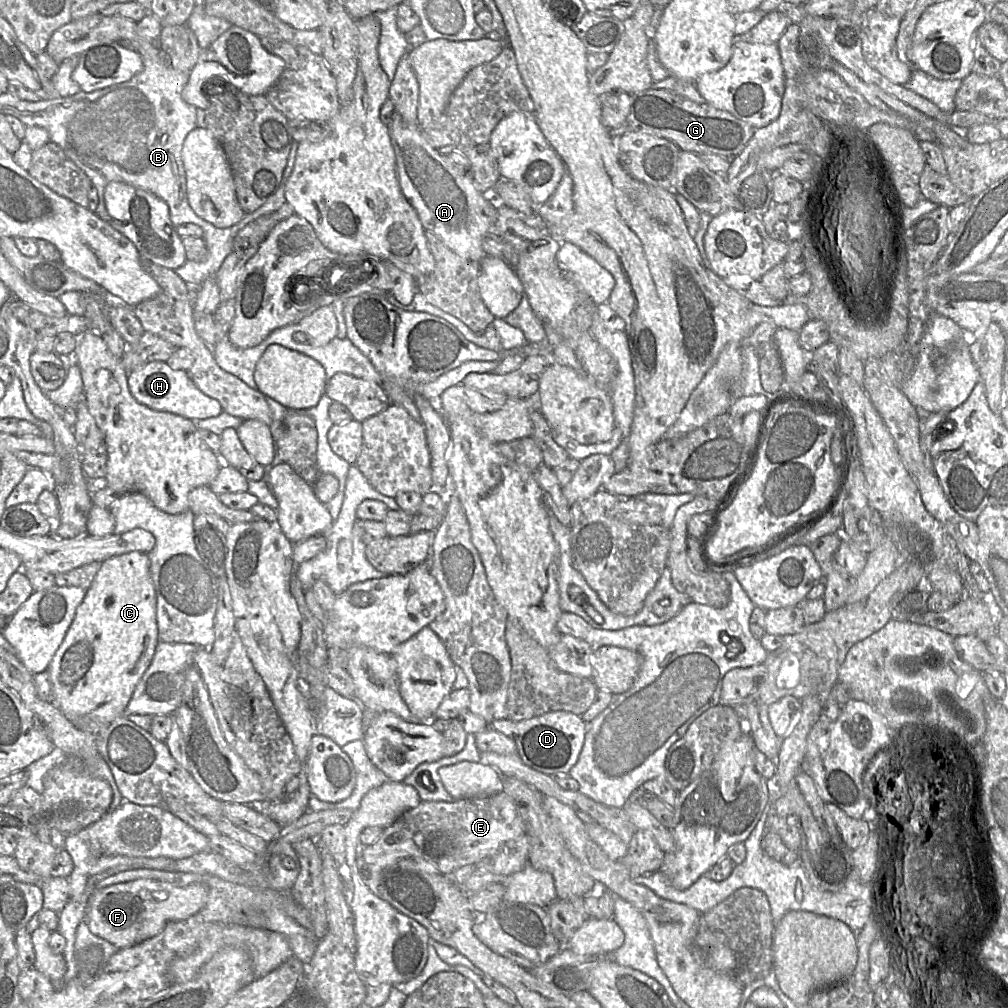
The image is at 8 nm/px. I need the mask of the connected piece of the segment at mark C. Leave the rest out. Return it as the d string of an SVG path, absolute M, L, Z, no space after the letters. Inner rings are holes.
M130 552L101 564L83 602L78 606L66 636L49 664L52 702L72 724L78 718L110 724L126 713L126 707L141 677L149 667L159 642L157 597L147 553Z

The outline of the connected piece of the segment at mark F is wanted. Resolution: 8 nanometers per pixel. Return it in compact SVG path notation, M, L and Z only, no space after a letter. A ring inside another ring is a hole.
M137 879L91 890L87 921L90 931L112 943L118 949L128 948L150 939L165 927L198 913L205 905L208 890L203 883L177 887L152 879Z

